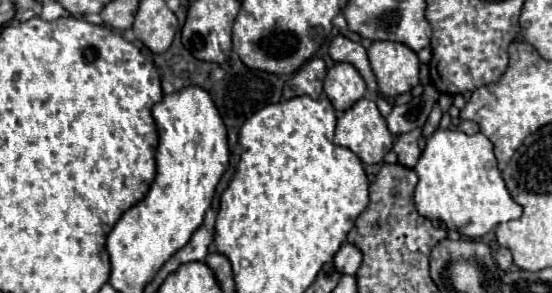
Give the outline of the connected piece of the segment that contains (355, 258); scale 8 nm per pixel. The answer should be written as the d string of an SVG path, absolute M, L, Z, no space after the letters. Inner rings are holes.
M348 241L340 247L340 251L334 257L336 269L340 269L340 273L346 273L346 275L354 275L360 263L362 263L362 251L354 243L348 243Z

